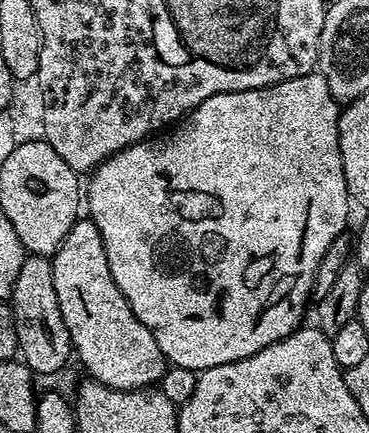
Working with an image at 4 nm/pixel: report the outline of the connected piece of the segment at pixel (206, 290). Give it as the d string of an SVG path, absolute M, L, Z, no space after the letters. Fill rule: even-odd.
M318 72L282 80L257 90L222 92L210 96L210 100L202 100L202 104L188 111L179 125L169 129L163 136L152 136L127 146L91 171L89 178L92 179L86 182L86 214L98 232L102 232L110 276L114 276L114 284L118 284L122 296L126 296L134 316L138 316L146 328L150 328L158 348L171 365L197 372L218 368L218 364L246 360L246 356L254 356L254 352L262 352L262 348L301 329L305 321L304 309L308 302L310 306L312 298L314 272L318 272L318 264L322 264L326 248L334 244L337 236L345 233L344 225L348 222L350 199L340 151L341 109L341 103L330 92L330 84L326 84Z

